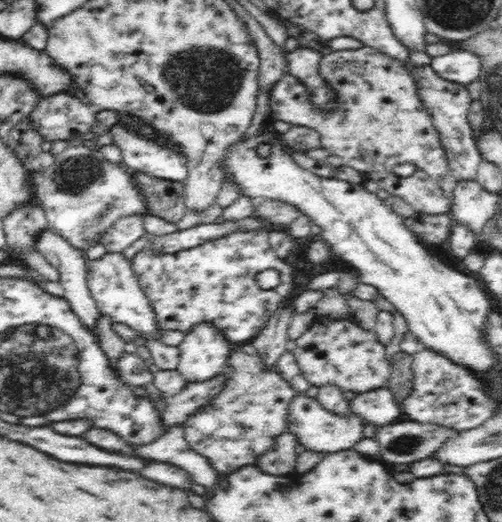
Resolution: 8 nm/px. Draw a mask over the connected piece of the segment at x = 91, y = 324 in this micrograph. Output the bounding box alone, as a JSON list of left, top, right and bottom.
[35,228,101,341]

